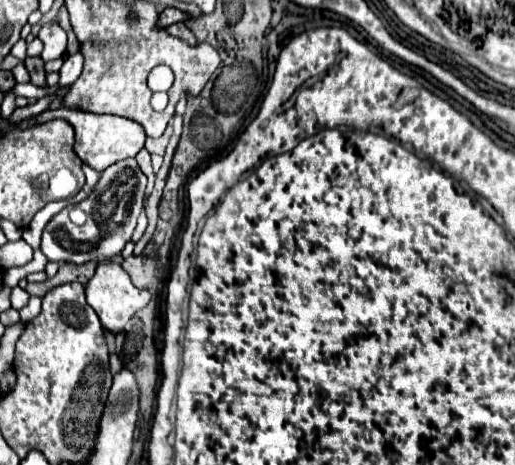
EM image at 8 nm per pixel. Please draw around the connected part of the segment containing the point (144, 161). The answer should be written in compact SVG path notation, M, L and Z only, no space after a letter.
M141 149L137 155L135 155L135 159L137 159L137 163L139 163L139 167L141 167L141 171L145 173L148 179L148 184L145 191L145 197L153 191L154 183L155 183L155 173L152 168L151 157L149 157L149 151L147 149Z

